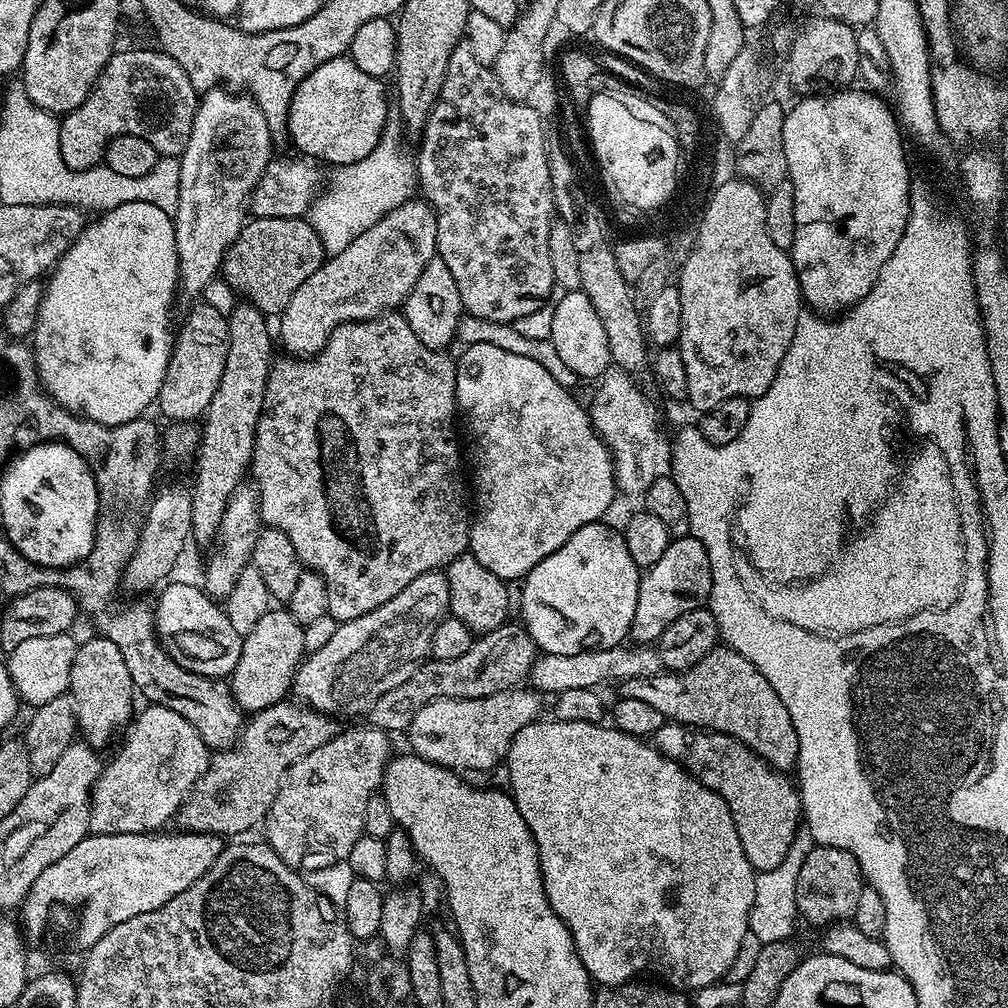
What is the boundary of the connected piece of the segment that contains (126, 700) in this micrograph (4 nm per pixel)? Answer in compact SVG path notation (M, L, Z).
M96 634L93 637L93 640L88 640L85 644L83 641L77 647L74 654L74 666L70 668L70 682L68 683L68 692L76 707L76 726L79 735L88 742L104 740L107 736L114 735L119 728L121 730L127 729L134 716L134 711L132 712L134 689L130 670L126 670L126 662L122 659L122 650L118 650L118 646L114 646L114 642L110 642L105 636Z

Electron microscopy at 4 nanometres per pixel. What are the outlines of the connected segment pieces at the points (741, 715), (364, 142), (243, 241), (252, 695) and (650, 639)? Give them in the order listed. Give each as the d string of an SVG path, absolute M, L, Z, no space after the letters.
M717 646L693 668L675 674L664 670L655 676L621 680L618 688L620 696L639 698L669 721L738 738L738 742L754 750L771 768L785 774L795 769L798 734L790 720L790 710L782 706L782 698L774 694L774 686L766 682L764 675L733 648Z
M347 55L322 62L300 83L290 102L286 132L292 135L297 153L316 162L325 160L328 166L357 164L366 158L389 123L390 96L384 93L384 84L381 77L358 70Z
M304 218L249 219L244 229L228 247L222 265L222 279L231 286L237 297L253 304L269 318L279 317L286 310L286 302L294 298L294 290L324 264L326 253L322 238L314 226Z
M273 607L258 626L243 637L242 654L230 677L232 697L245 714L255 714L270 706L281 703L284 695L292 692L292 680L296 677L296 669L300 667L305 655L304 625L293 618L291 612L283 607Z
M691 534L673 539L666 546L666 554L662 554L662 558L658 558L658 562L641 575L631 639L640 646L655 645L670 622L701 607L711 595L712 567L706 546L702 546L702 542L695 540Z

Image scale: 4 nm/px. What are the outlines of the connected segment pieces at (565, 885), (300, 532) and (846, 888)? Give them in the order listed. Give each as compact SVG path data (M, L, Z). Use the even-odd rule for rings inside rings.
M537 718L532 723L522 726L518 734L514 734L514 742L510 742L506 769L508 768L508 780L512 783L511 791L514 793L518 810L538 846L544 893L554 914L558 914L566 930L570 930L576 953L578 958L582 958L582 966L586 966L588 975L600 986L624 986L635 981L635 976L640 976L643 972L657 976L660 979L657 981L675 990L699 990L711 984L721 983L734 966L734 958L738 955L738 946L741 945L742 938L750 931L748 919L754 906L754 886L758 875L746 858L746 850L742 850L742 842L738 838L730 806L726 806L724 799L714 794L714 790L702 786L702 782L694 779L681 764L663 756L656 749L655 743L647 739L631 736L604 722L591 724L562 722L555 718L544 719Z
M393 310L384 313L383 316L377 316L374 320L359 320L358 322L338 326L332 331L332 336L324 344L324 349L314 356L301 359L299 362L292 358L284 358L288 360L280 360L280 358L273 359L272 368L268 372L268 381L266 382L264 408L260 412L258 426L256 427L256 445L252 451L252 462L250 465L250 476L256 479L256 481L254 481L254 487L256 495L260 497L260 518L267 527L282 530L282 534L286 534L286 538L290 538L291 544L294 545L294 550L298 554L301 565L303 565L305 569L317 572L326 582L328 615L332 616L338 622L362 618L362 614L370 614L370 610L378 610L378 606L382 606L382 602L390 602L390 598L394 598L394 594L398 594L398 590L406 590L406 586L410 586L410 582L414 582L414 578L418 578L427 572L447 569L448 564L454 562L454 558L463 556L469 551L470 500L469 497L468 500L464 497L464 480L460 477L460 448L456 445L456 424L458 428L456 360L453 359L453 357L448 357L448 354L449 353L444 350L422 346L422 342L418 342L418 334L414 334L414 330L410 330L410 326L406 322L404 315L399 311Z
M825 844L813 846L802 862L802 870L798 870L796 910L799 919L809 920L812 924L820 924L819 926L851 921L865 886L866 881L860 873L858 858L854 858L852 852Z

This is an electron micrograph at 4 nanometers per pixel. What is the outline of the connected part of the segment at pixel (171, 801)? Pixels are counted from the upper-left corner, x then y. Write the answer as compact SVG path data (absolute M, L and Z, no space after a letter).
M148 704L145 712L135 717L134 723L127 729L128 741L120 748L120 753L113 758L112 761L103 765L99 779L96 780L95 787L92 788L92 813L90 814L90 822L88 823L88 831L92 834L138 834L139 832L155 833L157 830L163 829L167 820L171 821L179 812L181 806L184 805L192 789L195 788L197 782L202 778L202 774L207 770L210 763L210 749L206 746L206 742L202 742L202 738L198 734L198 730L194 730L194 726L190 726L190 722L186 722L186 718L182 718L182 714L174 714L174 710L166 710L166 706L158 706L157 704Z

